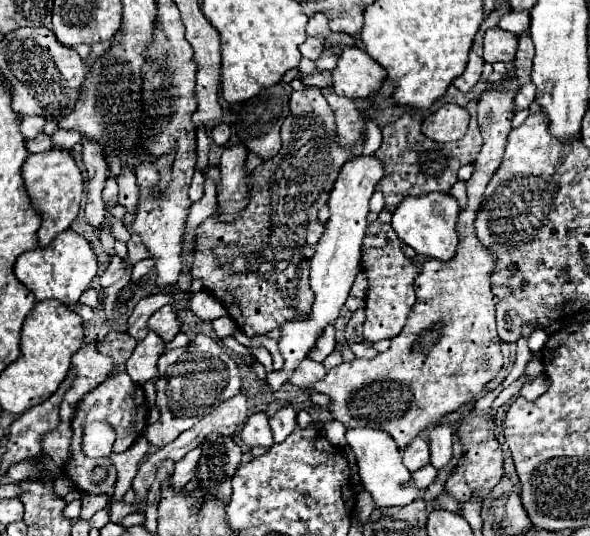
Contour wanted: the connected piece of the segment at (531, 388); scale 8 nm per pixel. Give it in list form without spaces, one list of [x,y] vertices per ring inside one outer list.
[[[540,374],[536,380],[526,382],[526,384],[522,386],[520,396],[522,396],[522,398],[526,398],[526,400],[536,400],[540,394],[544,394],[544,392],[546,392],[546,386],[548,386],[546,376],[544,376],[544,374]]]

